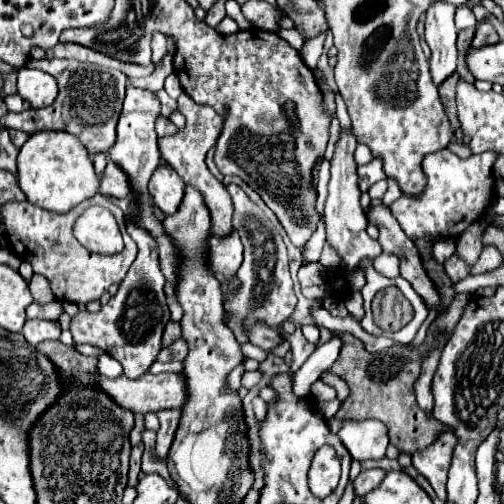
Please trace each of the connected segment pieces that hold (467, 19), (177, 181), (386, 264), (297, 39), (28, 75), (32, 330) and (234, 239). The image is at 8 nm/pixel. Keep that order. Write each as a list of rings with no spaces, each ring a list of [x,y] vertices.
[[[462,6],[462,8],[456,10],[456,28],[458,28],[458,30],[466,30],[466,28],[476,30],[476,28],[478,28],[476,16],[472,14],[472,10],[470,10],[468,6]]]
[[[162,166],[156,168],[148,182],[148,192],[152,196],[152,202],[156,208],[162,210],[162,214],[170,216],[178,210],[182,198],[184,198],[184,184],[182,178],[170,168]]]
[[[380,254],[376,260],[374,260],[374,268],[378,274],[386,276],[386,278],[396,278],[400,272],[398,272],[398,258],[392,256],[392,254]]]
[[[292,28],[292,30],[278,30],[276,34],[278,34],[282,40],[286,40],[286,42],[296,50],[296,52],[302,52],[304,38],[300,36],[300,32],[298,32],[298,30],[294,30],[294,28]]]
[[[22,68],[18,72],[18,94],[34,108],[50,106],[58,96],[56,80],[36,68]]]
[[[26,320],[22,334],[28,340],[28,344],[36,346],[44,340],[54,340],[60,338],[60,324],[52,322],[52,320]]]
[[[232,232],[226,238],[210,238],[210,250],[214,274],[218,276],[220,284],[226,284],[226,280],[234,276],[242,264],[242,242],[238,234]]]

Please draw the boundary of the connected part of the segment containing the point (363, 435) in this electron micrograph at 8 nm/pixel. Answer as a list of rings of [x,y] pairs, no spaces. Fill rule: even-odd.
[[[342,420],[338,438],[348,448],[353,460],[381,459],[386,455],[388,432],[376,420]]]

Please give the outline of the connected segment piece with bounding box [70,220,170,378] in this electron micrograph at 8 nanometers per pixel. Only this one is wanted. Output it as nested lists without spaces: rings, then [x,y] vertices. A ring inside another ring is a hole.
[[[126,220],[126,230],[137,244],[137,258],[129,268],[126,278],[120,282],[118,292],[96,314],[80,310],[76,316],[72,316],[70,332],[74,336],[74,344],[92,344],[102,348],[122,364],[128,378],[138,378],[148,372],[150,364],[156,360],[162,348],[160,338],[164,324],[170,320],[170,312],[164,296],[166,278],[160,270],[158,242],[154,242],[154,238],[132,220]]]

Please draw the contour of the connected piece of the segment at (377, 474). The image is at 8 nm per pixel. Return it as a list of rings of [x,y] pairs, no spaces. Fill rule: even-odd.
[[[372,468],[372,470],[364,470],[358,474],[358,478],[354,480],[354,490],[356,490],[356,496],[364,496],[366,492],[374,490],[386,476],[386,470],[382,468]]]

